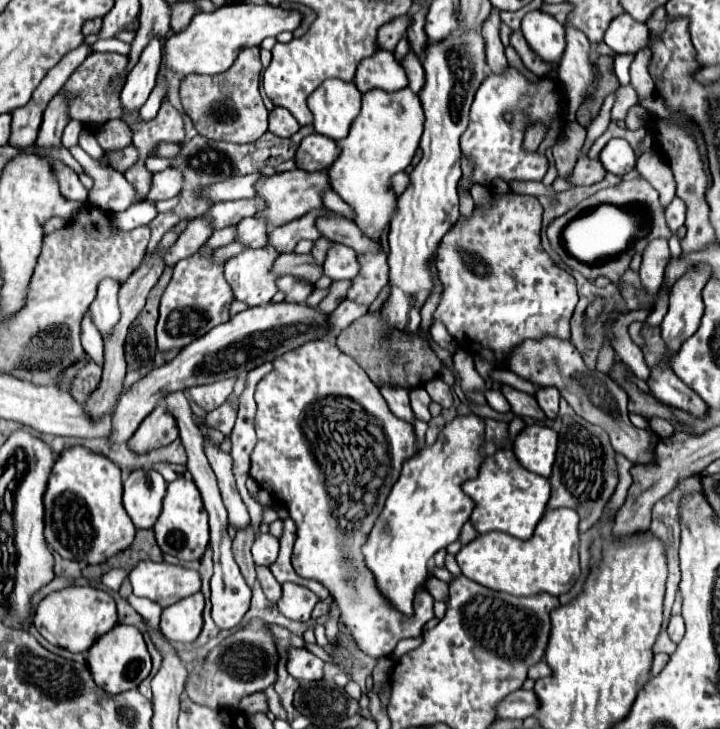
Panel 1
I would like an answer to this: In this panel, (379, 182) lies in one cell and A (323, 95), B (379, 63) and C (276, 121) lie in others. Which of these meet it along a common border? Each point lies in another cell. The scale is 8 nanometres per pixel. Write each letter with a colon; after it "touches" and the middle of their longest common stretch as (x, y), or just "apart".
A: touches (354, 119)
B: touches (384, 90)
C: apart

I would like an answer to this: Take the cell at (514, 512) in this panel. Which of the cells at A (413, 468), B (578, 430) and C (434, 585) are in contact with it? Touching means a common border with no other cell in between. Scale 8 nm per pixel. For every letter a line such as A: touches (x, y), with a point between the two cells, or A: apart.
A: touches (466, 493)
B: touches (549, 492)
C: apart

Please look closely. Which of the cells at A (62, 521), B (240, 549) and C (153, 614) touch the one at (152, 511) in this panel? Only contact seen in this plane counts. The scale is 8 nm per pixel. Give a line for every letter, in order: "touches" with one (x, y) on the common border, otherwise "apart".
A: touches (124, 507)
B: apart
C: apart

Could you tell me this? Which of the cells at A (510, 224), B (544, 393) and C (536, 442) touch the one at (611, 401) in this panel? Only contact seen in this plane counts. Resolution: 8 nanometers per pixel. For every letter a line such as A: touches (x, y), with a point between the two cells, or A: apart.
A: touches (533, 339)
B: touches (554, 386)
C: apart

